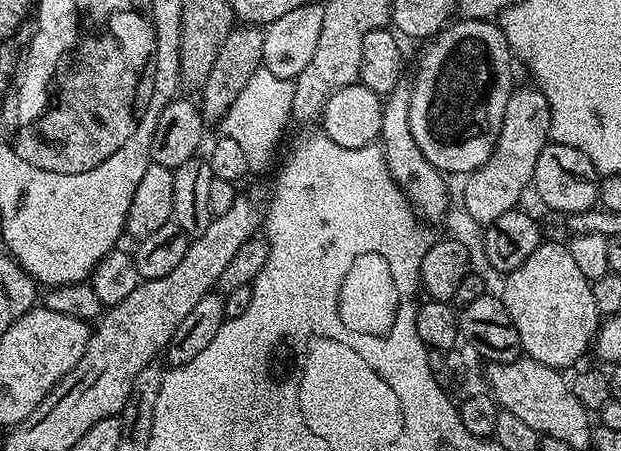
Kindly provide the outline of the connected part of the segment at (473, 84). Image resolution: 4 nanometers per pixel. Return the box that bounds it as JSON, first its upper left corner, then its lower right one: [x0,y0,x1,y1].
[408,19,516,173]

